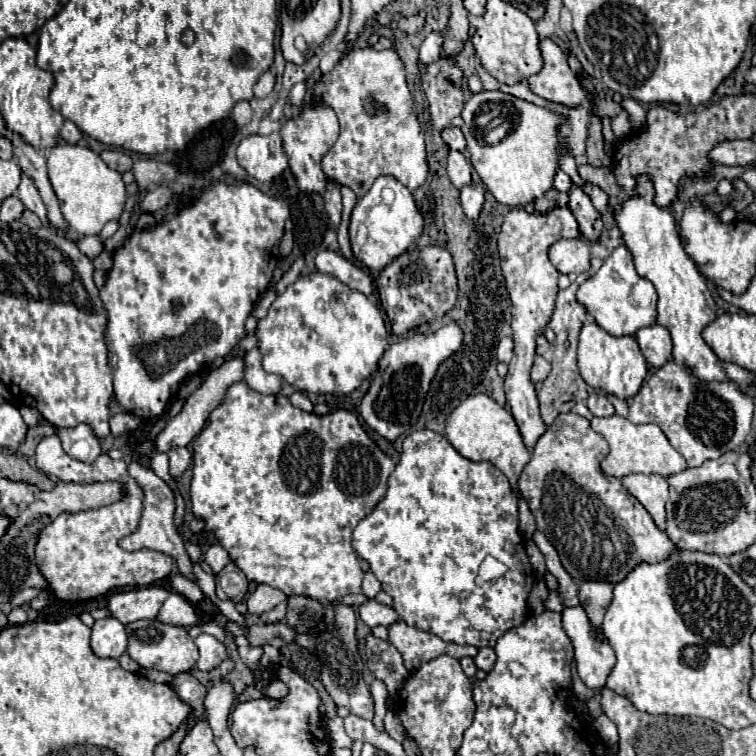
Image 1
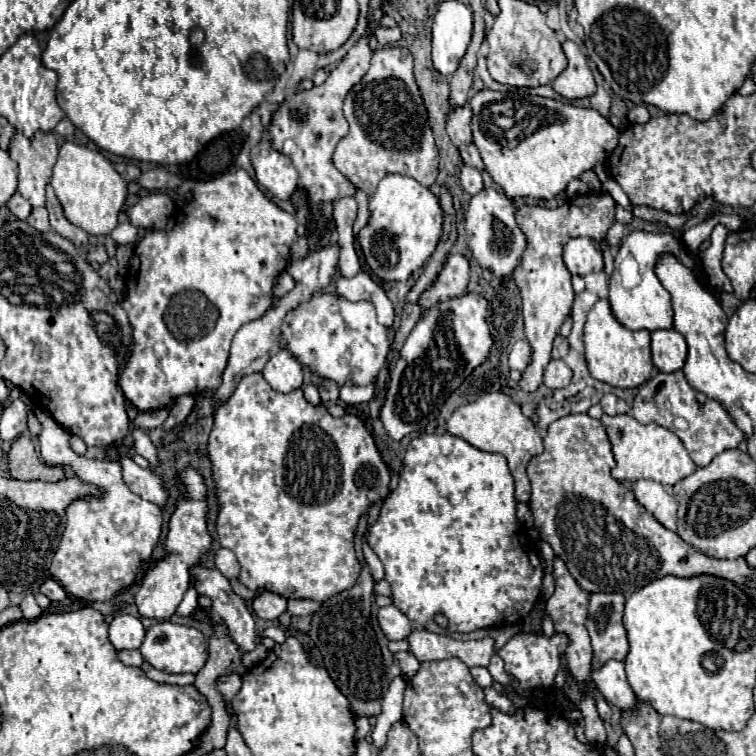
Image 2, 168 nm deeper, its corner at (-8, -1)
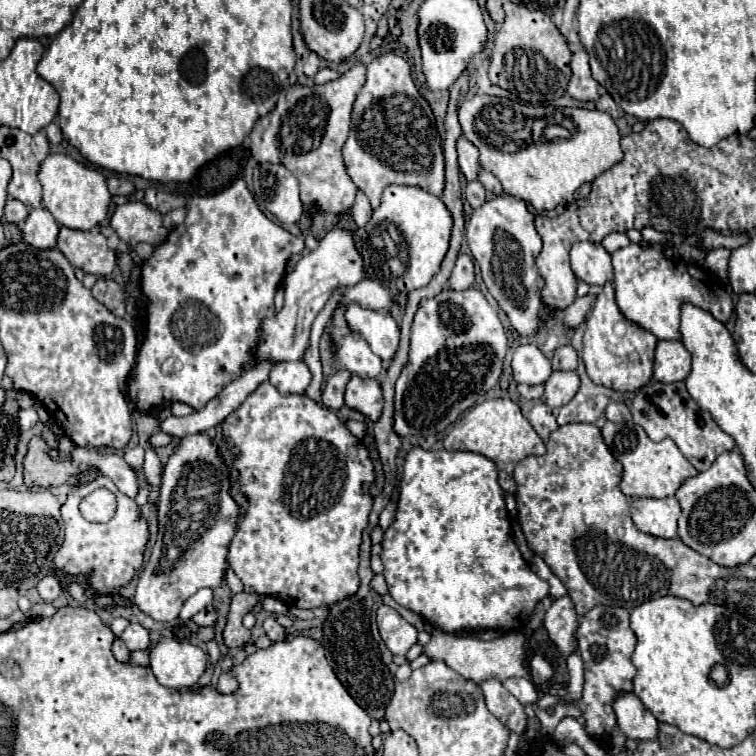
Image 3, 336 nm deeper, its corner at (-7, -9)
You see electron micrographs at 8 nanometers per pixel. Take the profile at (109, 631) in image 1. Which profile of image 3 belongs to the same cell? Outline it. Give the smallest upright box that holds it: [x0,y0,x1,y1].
[121,623,151,651]

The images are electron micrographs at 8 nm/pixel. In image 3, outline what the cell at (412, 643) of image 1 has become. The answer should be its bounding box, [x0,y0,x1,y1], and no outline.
[425,629,529,683]

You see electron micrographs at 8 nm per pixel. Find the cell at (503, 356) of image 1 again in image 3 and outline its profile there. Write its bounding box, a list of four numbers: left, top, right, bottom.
[513,343,553,385]

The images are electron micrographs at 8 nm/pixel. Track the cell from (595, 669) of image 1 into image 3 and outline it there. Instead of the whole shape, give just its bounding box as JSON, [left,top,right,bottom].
[613,693,659,741]

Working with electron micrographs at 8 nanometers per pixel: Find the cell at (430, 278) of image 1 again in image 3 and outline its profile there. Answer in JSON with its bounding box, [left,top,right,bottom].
[449,253,475,291]

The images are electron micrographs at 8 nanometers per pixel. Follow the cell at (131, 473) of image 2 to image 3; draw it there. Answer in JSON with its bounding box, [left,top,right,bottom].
[71,447,137,497]

